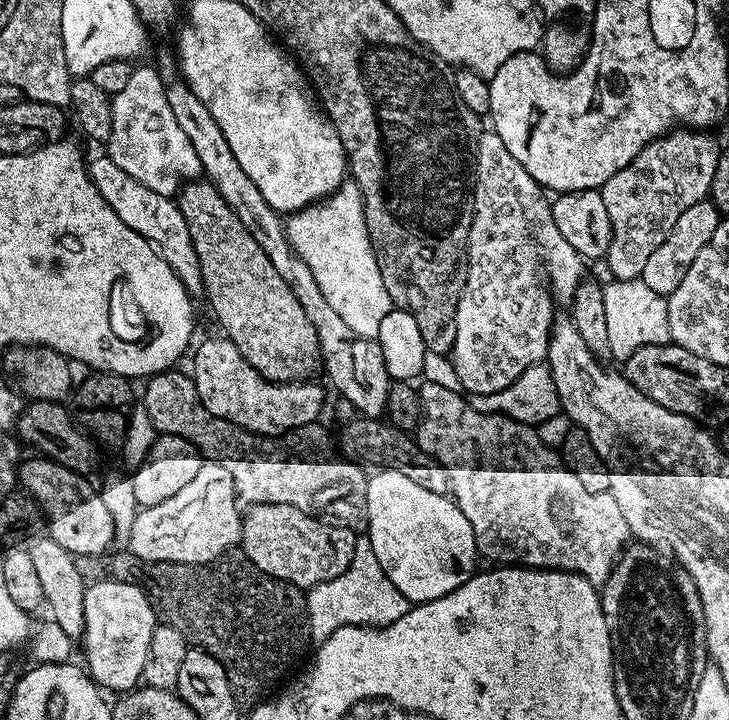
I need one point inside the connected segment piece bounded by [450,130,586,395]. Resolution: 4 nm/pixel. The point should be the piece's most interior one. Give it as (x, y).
(502, 327)

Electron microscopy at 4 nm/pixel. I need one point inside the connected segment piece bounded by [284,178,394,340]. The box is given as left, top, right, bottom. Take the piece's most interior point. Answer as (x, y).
(329, 237)

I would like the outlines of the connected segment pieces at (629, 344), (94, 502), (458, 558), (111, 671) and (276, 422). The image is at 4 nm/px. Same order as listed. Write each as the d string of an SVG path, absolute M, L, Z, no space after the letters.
M641 279L612 280L603 285L606 306L606 334L610 334L612 356L623 362L642 346L669 343L668 302L654 293Z
M25 459L21 463L18 469L18 484L27 495L36 499L36 505L44 513L47 535L77 558L103 557L116 540L114 518L110 518L110 510L106 510L106 502L102 502L94 484L92 488L88 481L91 479L53 460L32 459L36 460Z
M395 466L382 468L373 473L368 476L366 494L362 498L363 503L368 503L366 539L372 544L374 554L378 554L378 562L386 578L390 578L394 586L398 586L400 593L412 606L437 600L458 590L458 586L465 584L478 568L476 539L466 514L462 514L462 510L456 505L451 495L434 494L418 486L418 482L406 478L406 474L402 474Z
M100 578L97 584L89 583L85 587L83 663L101 689L123 694L141 683L150 634L154 634L157 623L148 595L137 584Z
M226 338L220 340L204 340L197 343L196 357L192 360L190 375L198 390L198 398L218 418L226 418L239 428L254 432L264 438L275 438L285 432L315 424L321 419L320 411L324 408L324 392L313 382L293 382L291 384L275 384L273 380L262 378L242 354L238 354L238 346Z

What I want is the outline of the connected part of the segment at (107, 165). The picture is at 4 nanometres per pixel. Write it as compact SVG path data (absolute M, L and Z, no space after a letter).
M100 154L100 157L92 162L90 160L87 169L95 189L118 218L121 218L130 230L134 230L152 244L163 261L174 270L175 276L186 286L189 295L201 295L204 290L201 267L198 265L198 256L194 251L179 203L173 197L157 194L154 190L149 190L142 183L135 181L126 170L119 169L106 154Z

